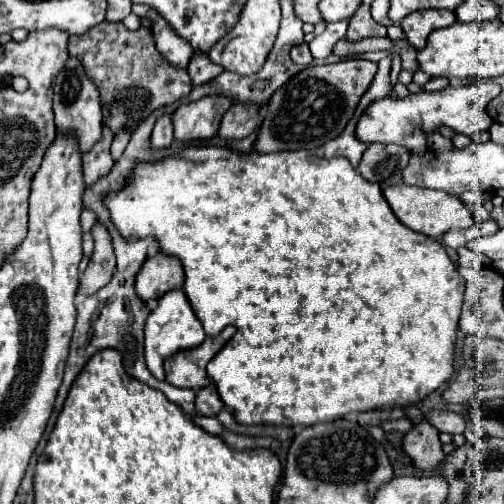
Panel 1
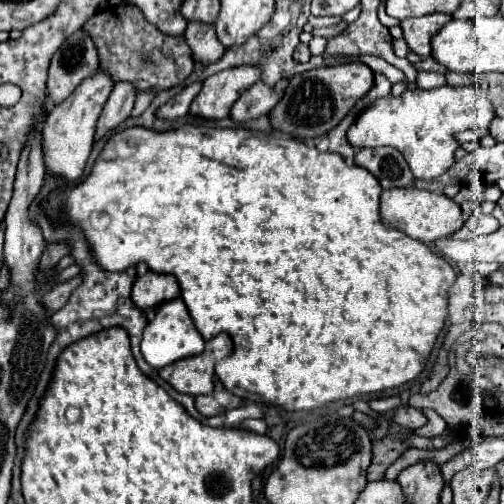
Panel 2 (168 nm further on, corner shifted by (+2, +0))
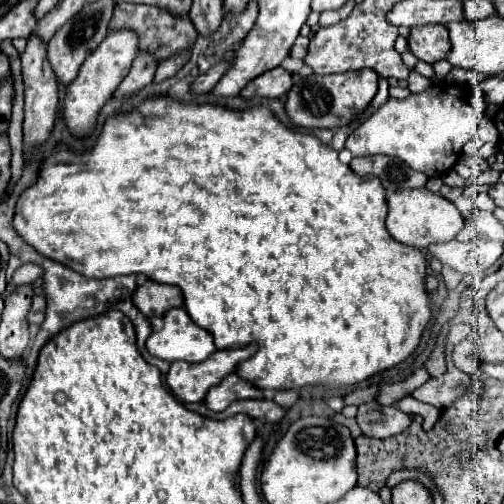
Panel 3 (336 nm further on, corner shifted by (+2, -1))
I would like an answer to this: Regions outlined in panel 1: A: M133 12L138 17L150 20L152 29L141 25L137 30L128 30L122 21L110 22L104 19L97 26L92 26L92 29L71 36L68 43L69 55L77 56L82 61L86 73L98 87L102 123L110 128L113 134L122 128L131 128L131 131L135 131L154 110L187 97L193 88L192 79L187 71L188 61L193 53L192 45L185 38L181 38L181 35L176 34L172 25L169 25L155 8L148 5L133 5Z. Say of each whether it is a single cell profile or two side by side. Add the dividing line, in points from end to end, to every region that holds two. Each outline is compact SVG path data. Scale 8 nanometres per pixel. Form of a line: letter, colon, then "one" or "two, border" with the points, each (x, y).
A: two, border (151, 29), (155, 47), (170, 62), (186, 69)

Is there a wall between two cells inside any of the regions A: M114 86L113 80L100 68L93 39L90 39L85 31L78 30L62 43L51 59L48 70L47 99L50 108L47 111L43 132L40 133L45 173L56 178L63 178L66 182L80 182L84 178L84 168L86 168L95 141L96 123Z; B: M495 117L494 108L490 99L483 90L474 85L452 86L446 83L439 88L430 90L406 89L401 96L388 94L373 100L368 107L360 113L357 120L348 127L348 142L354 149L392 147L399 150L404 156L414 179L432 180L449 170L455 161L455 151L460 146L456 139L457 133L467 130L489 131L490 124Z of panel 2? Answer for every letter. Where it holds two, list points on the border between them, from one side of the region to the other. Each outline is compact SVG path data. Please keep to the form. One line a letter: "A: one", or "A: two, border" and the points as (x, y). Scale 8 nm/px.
A: two, border (100, 68), (94, 75), (87, 77), (60, 103), (50, 106)
B: one

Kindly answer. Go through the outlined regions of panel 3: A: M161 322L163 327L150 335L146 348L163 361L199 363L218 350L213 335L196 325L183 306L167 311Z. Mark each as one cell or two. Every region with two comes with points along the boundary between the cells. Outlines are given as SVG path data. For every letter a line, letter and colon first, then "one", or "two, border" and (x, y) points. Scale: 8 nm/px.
A: one

